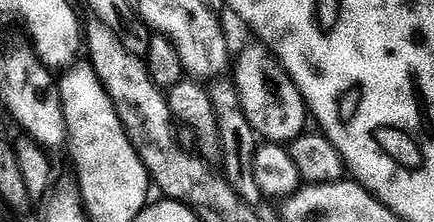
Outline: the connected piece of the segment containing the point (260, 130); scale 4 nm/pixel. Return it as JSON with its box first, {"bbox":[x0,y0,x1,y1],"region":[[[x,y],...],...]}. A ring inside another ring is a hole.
{"bbox":[232,44,307,143],"region":[[[254,44],[256,45],[246,45],[239,51],[238,62],[232,70],[240,95],[240,107],[244,107],[244,115],[248,115],[248,123],[252,123],[259,138],[267,142],[289,143],[296,140],[301,133],[307,132],[306,101],[278,56],[270,50],[270,46]]]}

